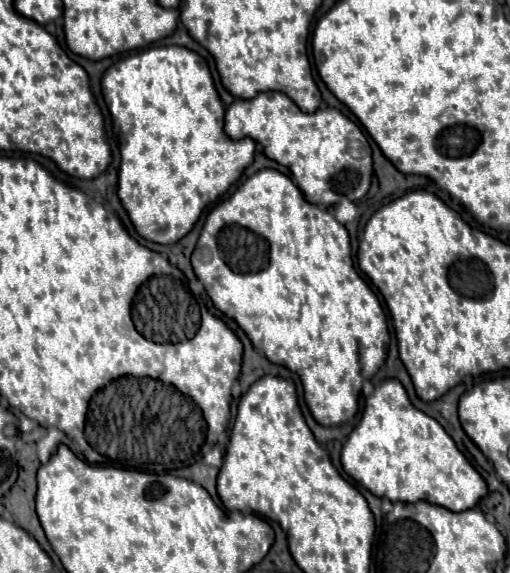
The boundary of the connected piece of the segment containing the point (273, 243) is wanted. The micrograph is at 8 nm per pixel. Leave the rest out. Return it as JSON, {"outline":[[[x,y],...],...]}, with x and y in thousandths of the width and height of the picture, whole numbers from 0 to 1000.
{"outline":[[[514,295],[514,298],[498,302],[494,309],[486,309],[482,319],[471,323],[459,340],[451,340],[451,347],[435,351],[431,358],[424,358],[408,372],[400,400],[392,407],[384,435],[376,442],[376,466],[380,466],[384,480],[388,480],[388,487],[400,494],[400,504],[408,508],[420,536],[431,539],[439,550],[455,553],[482,578],[482,585],[490,588],[494,602],[502,609],[518,613],[518,620],[533,634],[557,637],[569,647],[588,654],[592,672],[596,672],[596,696],[600,696],[616,731],[627,742],[639,742],[639,745],[643,742],[667,742],[667,738],[686,735],[698,724],[710,668],[714,668],[714,661],[729,658],[749,640],[749,634],[757,627],[757,606],[761,606],[761,595],[765,595],[765,581],[761,581],[761,564],[757,564],[753,539],[749,539],[737,511],[722,501],[722,494],[694,469],[690,435],[686,435],[686,410],[682,410],[678,396],[667,393],[647,368],[631,365],[627,358],[604,354],[596,347],[592,333],[576,323],[576,316],[565,305],[557,305],[557,302],[541,298],[541,295]]]}

